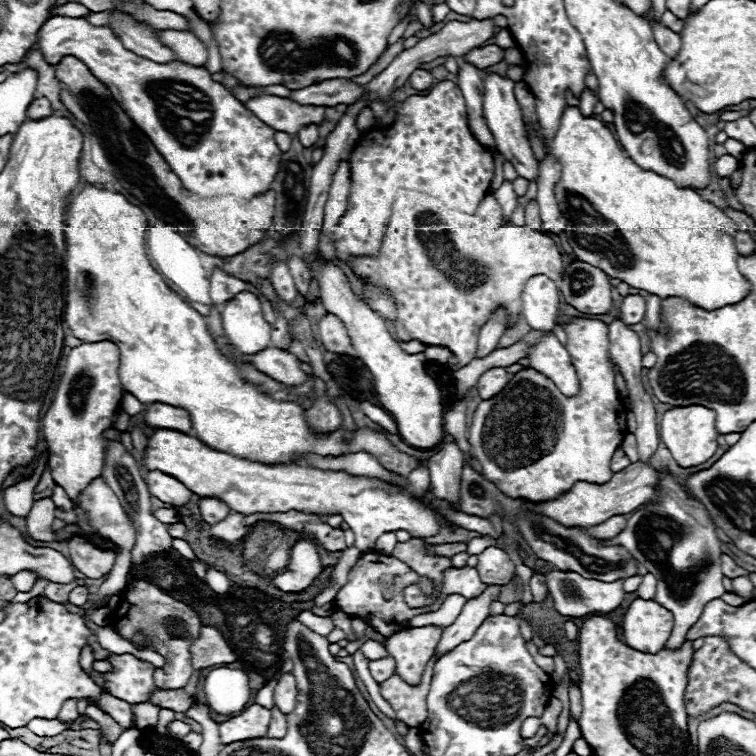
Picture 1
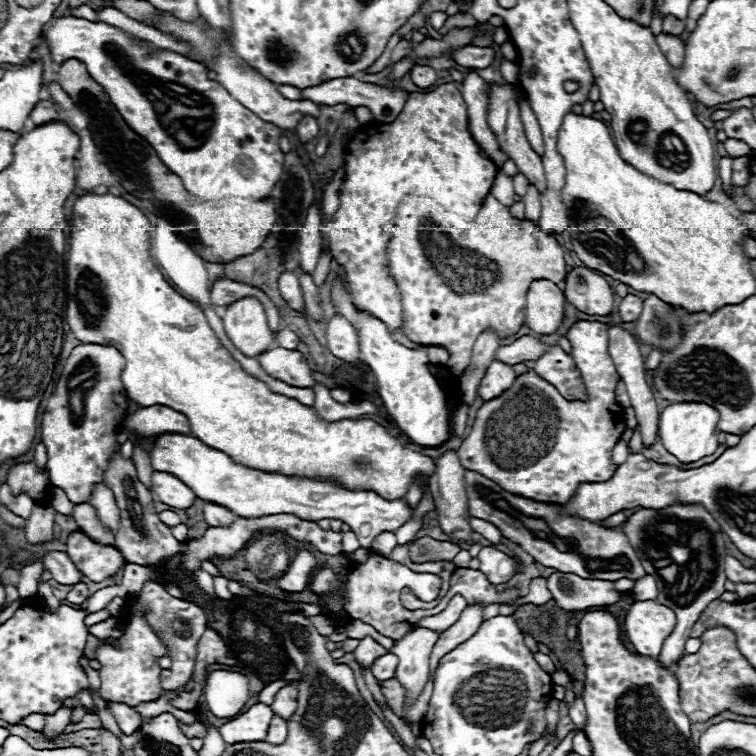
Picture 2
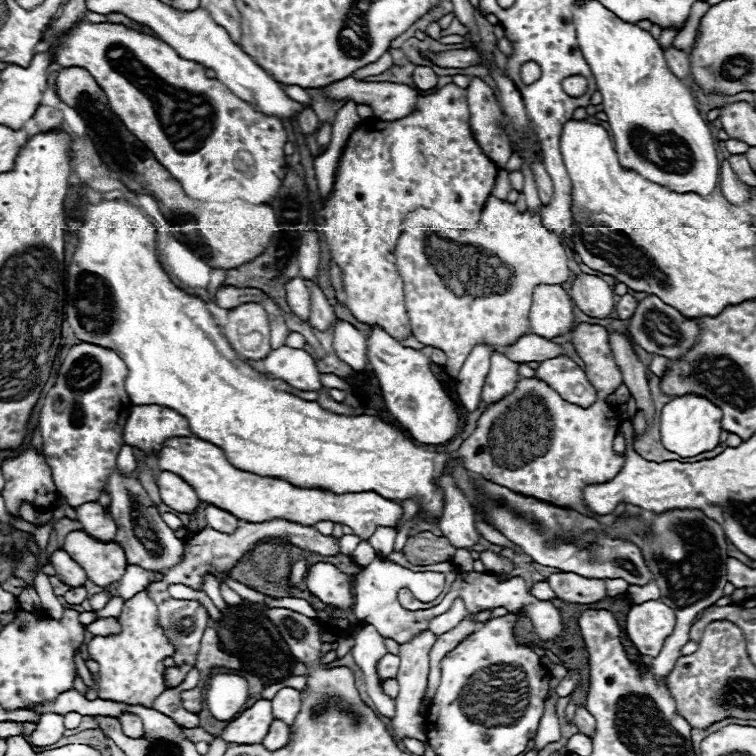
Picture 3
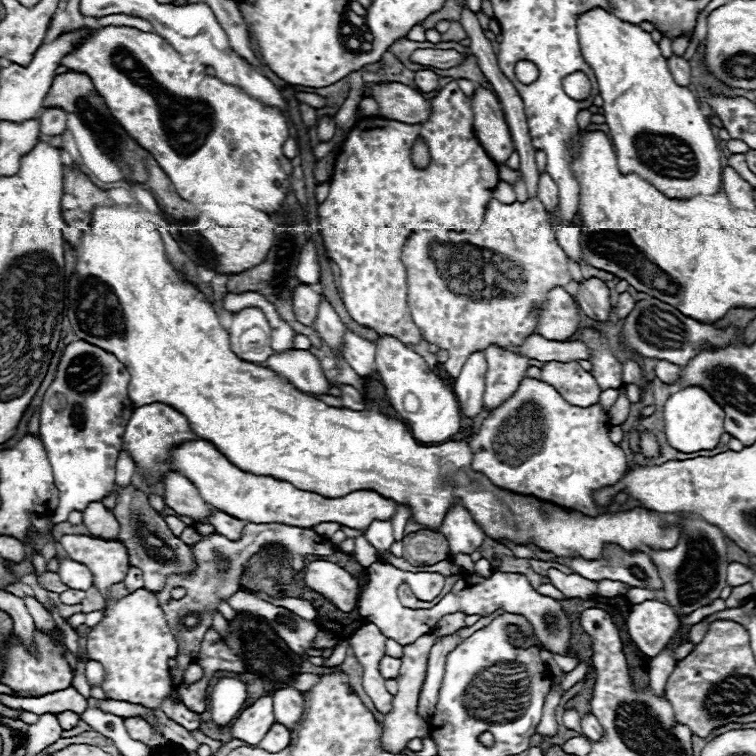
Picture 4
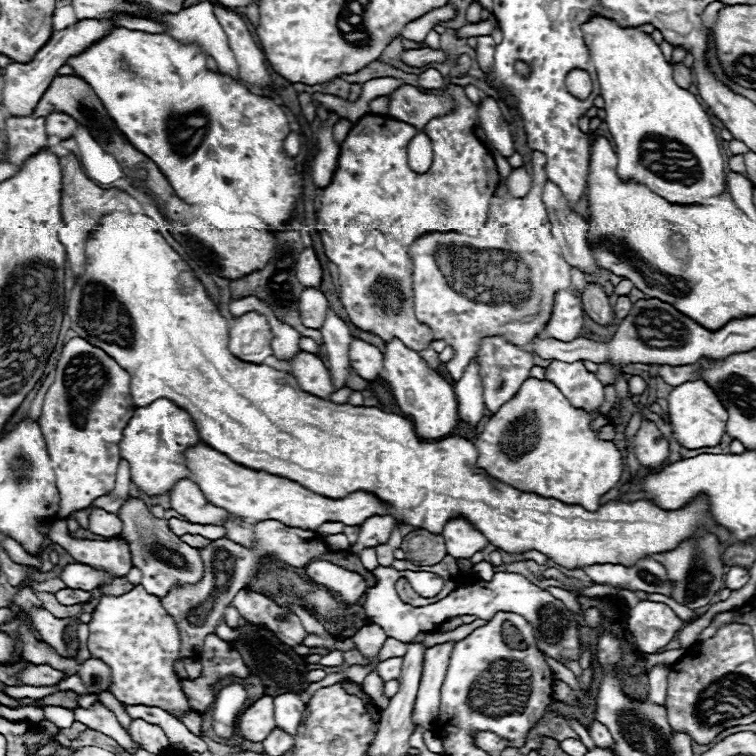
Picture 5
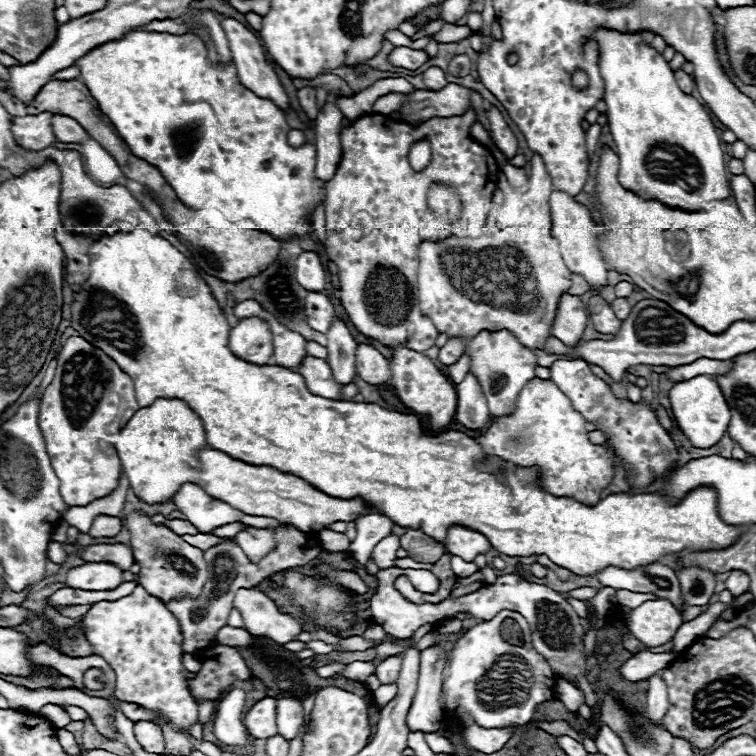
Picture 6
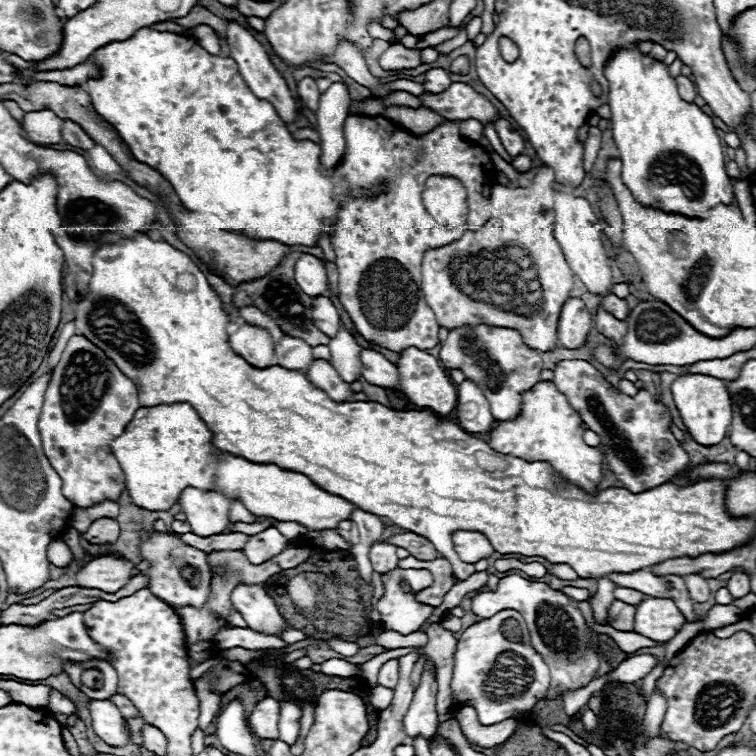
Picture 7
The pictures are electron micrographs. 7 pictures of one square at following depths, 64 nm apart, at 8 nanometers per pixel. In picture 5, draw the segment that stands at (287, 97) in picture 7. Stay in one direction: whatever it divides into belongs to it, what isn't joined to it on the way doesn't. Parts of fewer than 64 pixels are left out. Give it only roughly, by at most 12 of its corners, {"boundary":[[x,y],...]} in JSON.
{"boundary":[[234,8],[216,18],[238,60],[240,78],[270,86],[264,52]]}

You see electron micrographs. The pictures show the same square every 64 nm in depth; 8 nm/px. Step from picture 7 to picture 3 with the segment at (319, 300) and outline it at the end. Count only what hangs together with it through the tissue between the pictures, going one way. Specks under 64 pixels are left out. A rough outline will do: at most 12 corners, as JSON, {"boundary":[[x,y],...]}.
{"boundary":[[302,278],[288,280],[286,300],[304,322],[310,318],[310,294]]}

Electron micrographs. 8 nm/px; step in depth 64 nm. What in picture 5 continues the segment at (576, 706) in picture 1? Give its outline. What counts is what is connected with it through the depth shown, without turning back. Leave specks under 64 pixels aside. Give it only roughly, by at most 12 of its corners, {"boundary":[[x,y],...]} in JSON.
{"boundary":[[592,720],[588,734],[600,748],[614,744],[608,728]]}

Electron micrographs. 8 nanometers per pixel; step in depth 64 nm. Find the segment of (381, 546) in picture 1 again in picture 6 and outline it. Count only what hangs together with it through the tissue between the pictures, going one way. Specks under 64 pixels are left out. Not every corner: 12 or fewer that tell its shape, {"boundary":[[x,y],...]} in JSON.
{"boundary":[[384,514],[356,520],[352,556],[366,566],[372,548],[392,532]]}

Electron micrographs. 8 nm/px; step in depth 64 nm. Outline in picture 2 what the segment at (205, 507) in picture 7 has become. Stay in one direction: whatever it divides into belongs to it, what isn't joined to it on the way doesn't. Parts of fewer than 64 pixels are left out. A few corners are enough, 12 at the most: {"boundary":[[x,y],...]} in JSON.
{"boundary":[[168,472],[152,474],[156,500],[186,510],[196,494]]}

